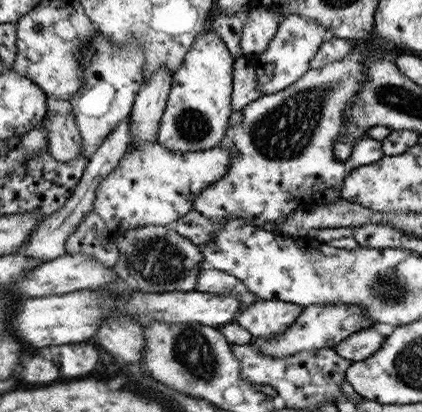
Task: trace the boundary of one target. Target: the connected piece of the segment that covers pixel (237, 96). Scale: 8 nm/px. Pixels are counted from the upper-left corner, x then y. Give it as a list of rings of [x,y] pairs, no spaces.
[[[241,57],[235,60],[233,66],[233,92],[231,95],[232,110],[243,110],[246,105],[256,100],[262,94],[258,91],[255,68]]]

